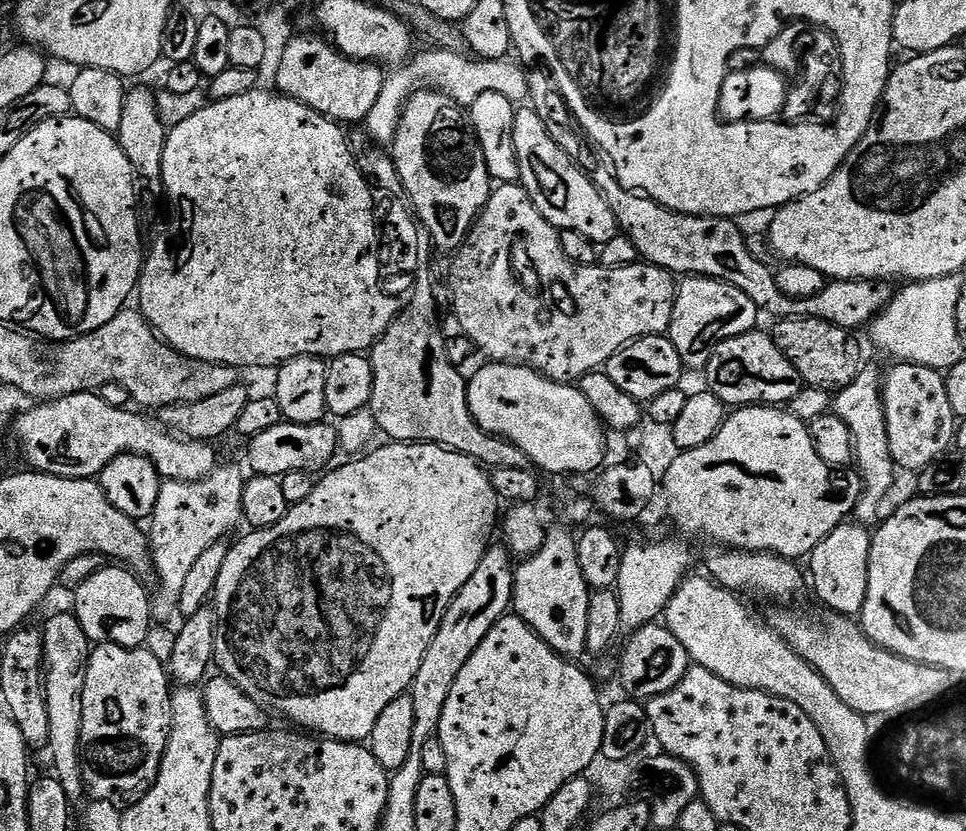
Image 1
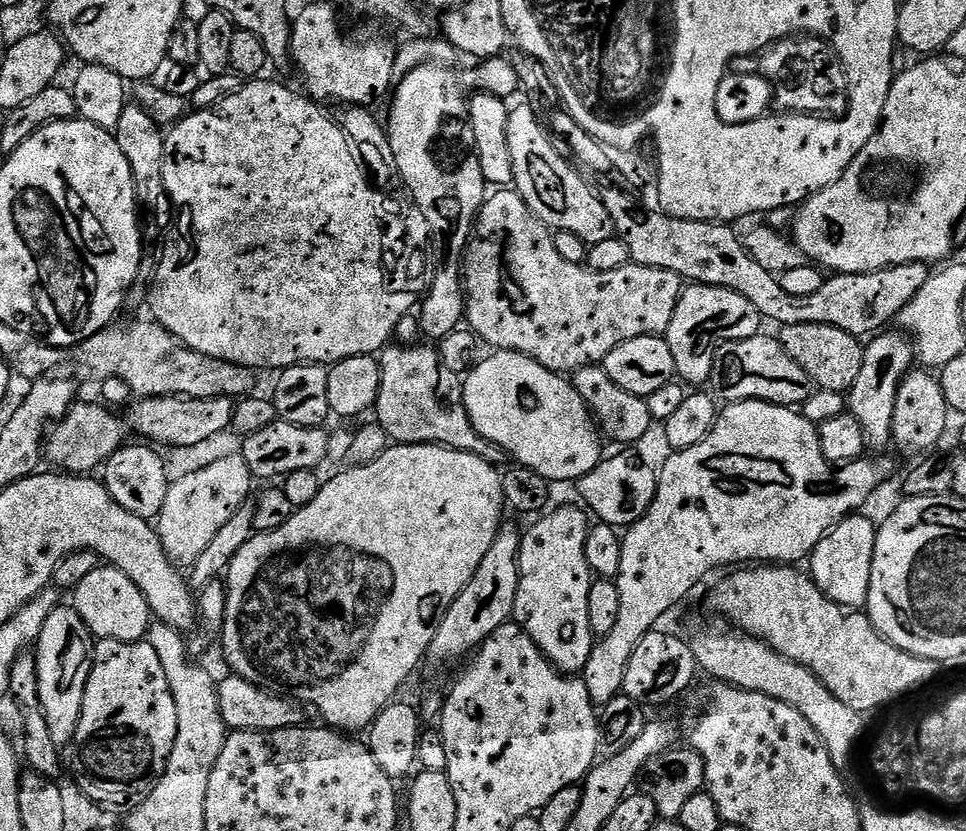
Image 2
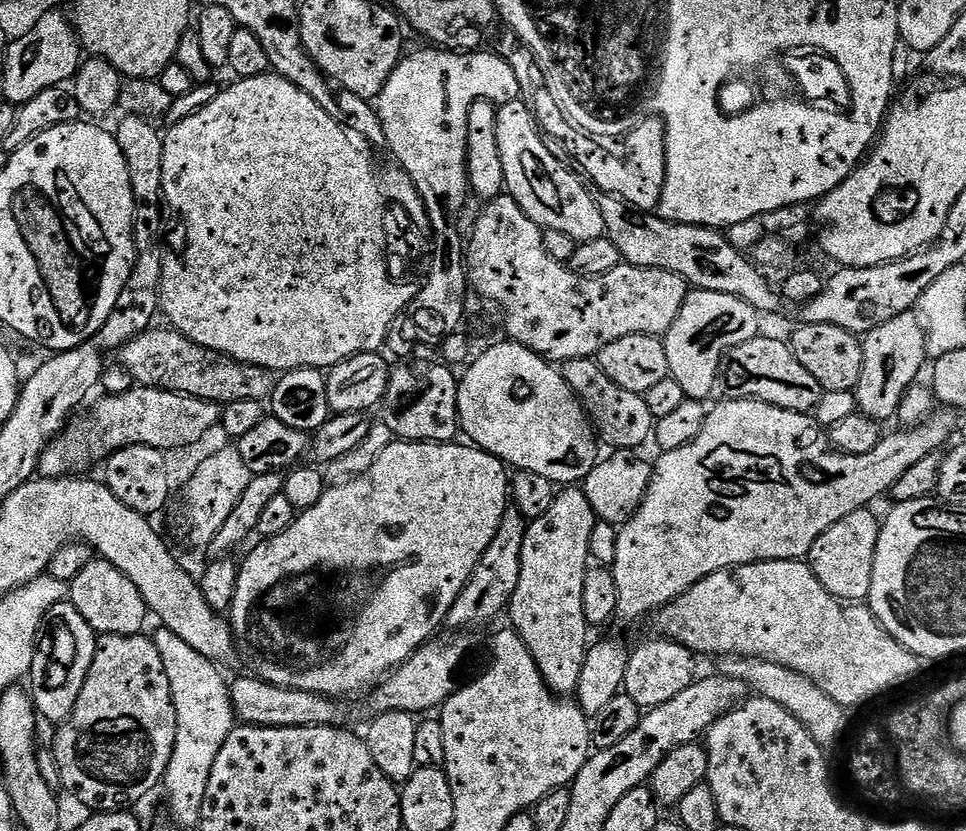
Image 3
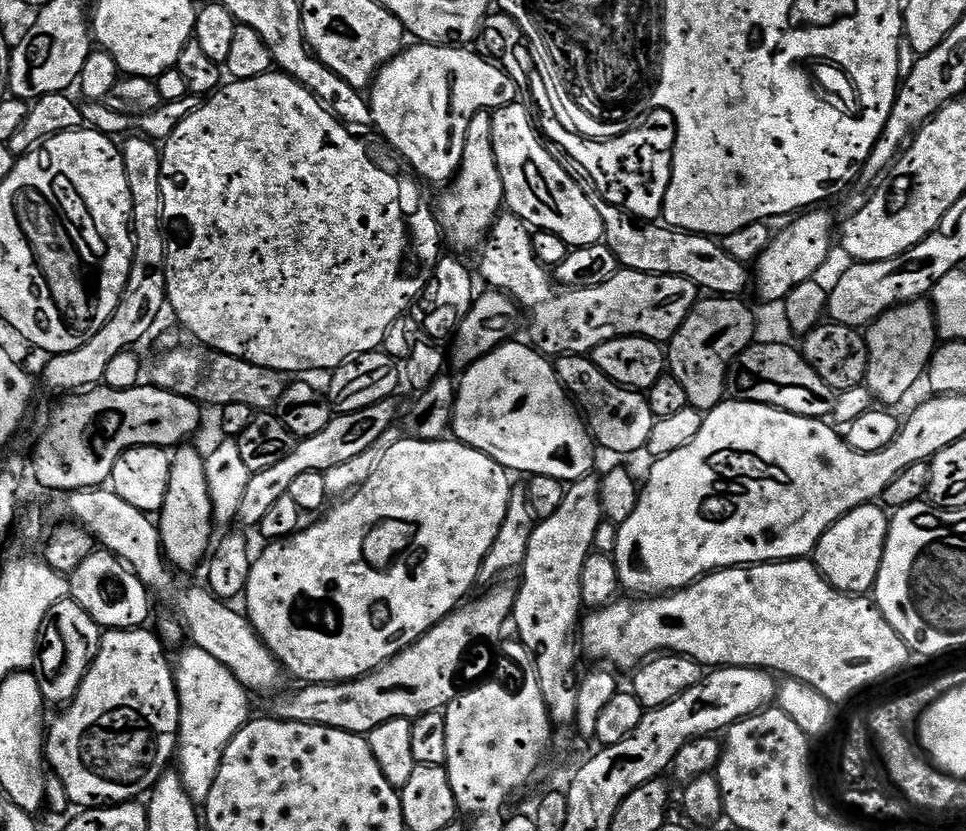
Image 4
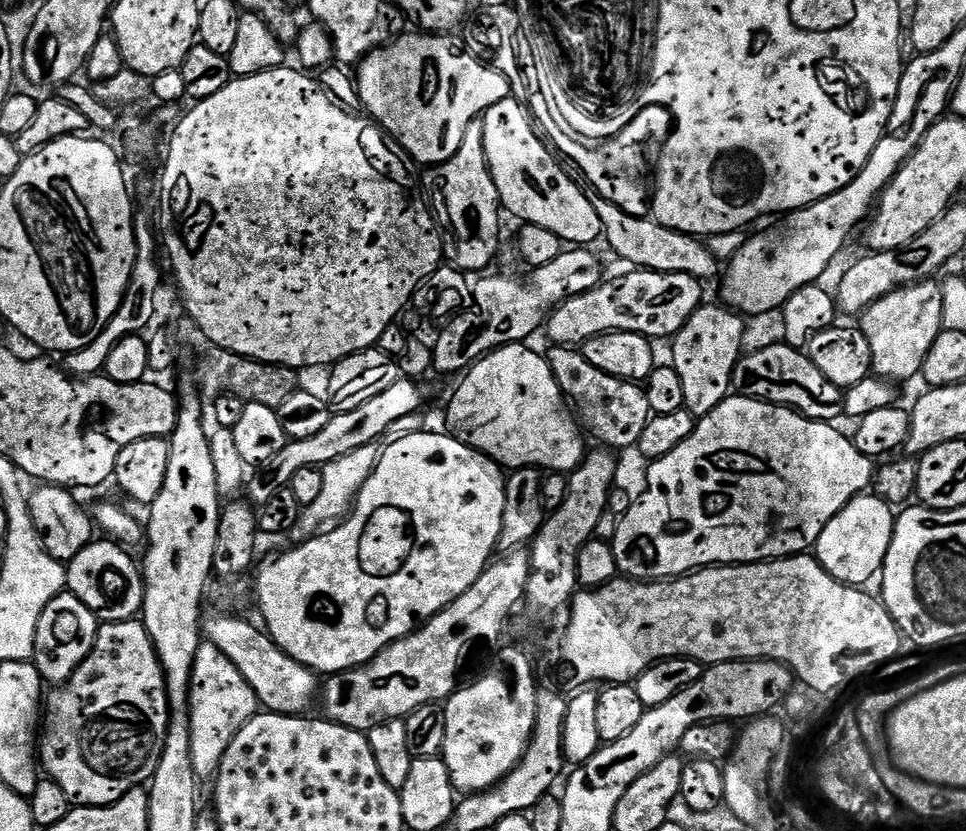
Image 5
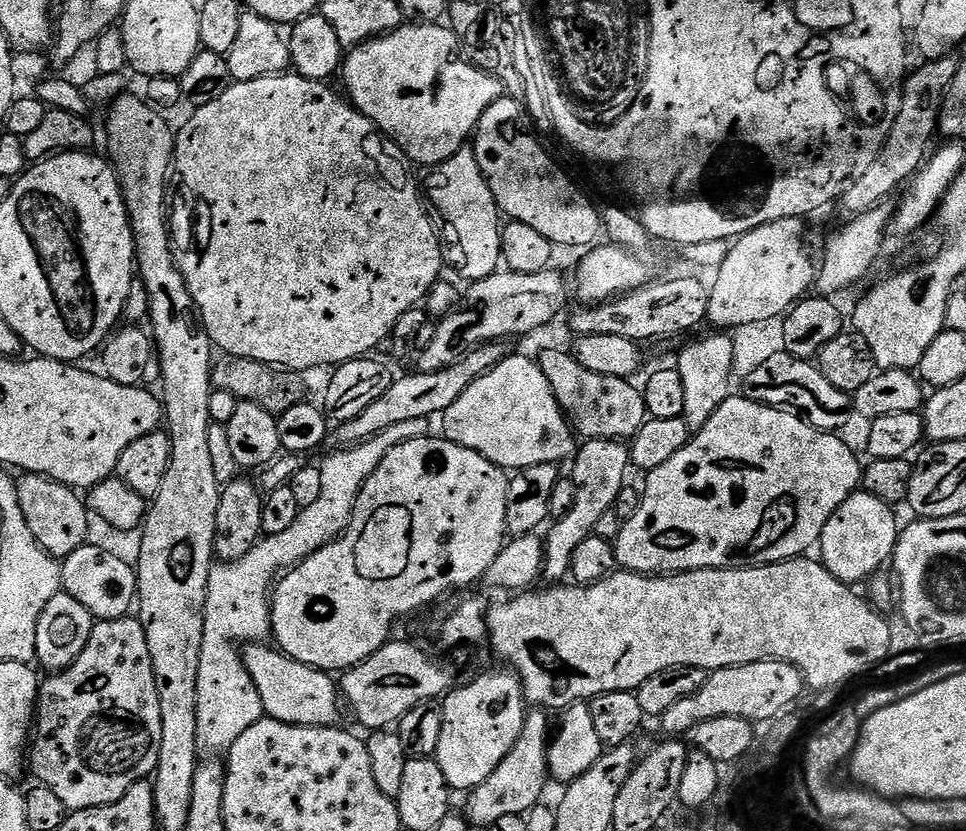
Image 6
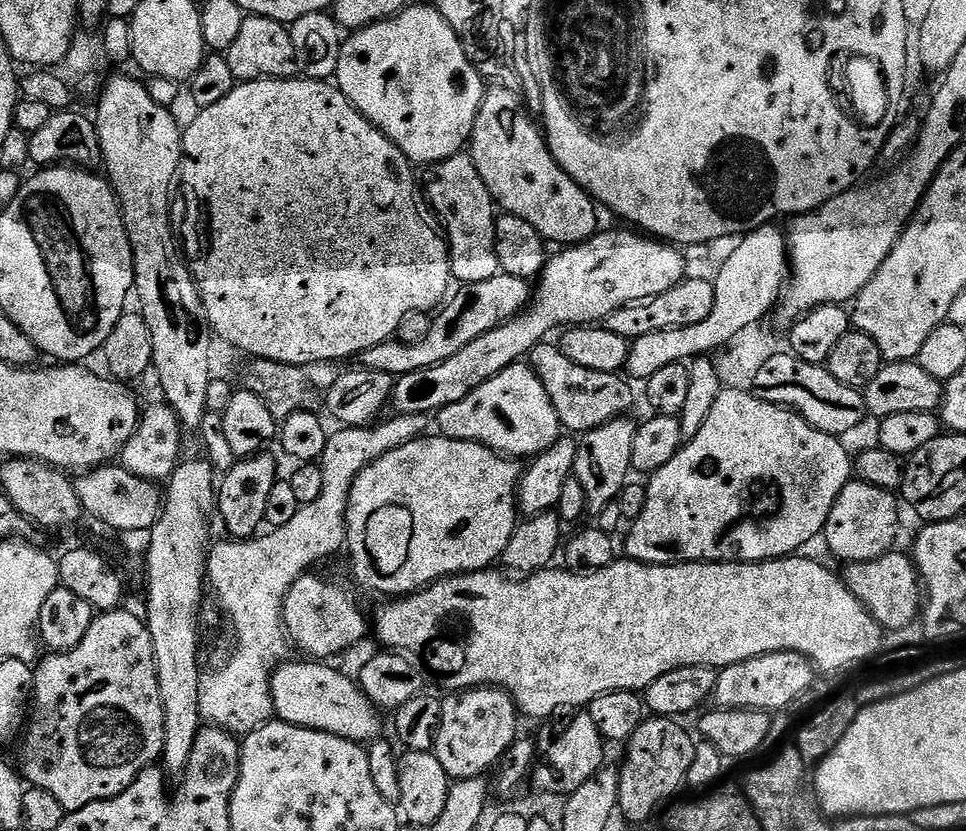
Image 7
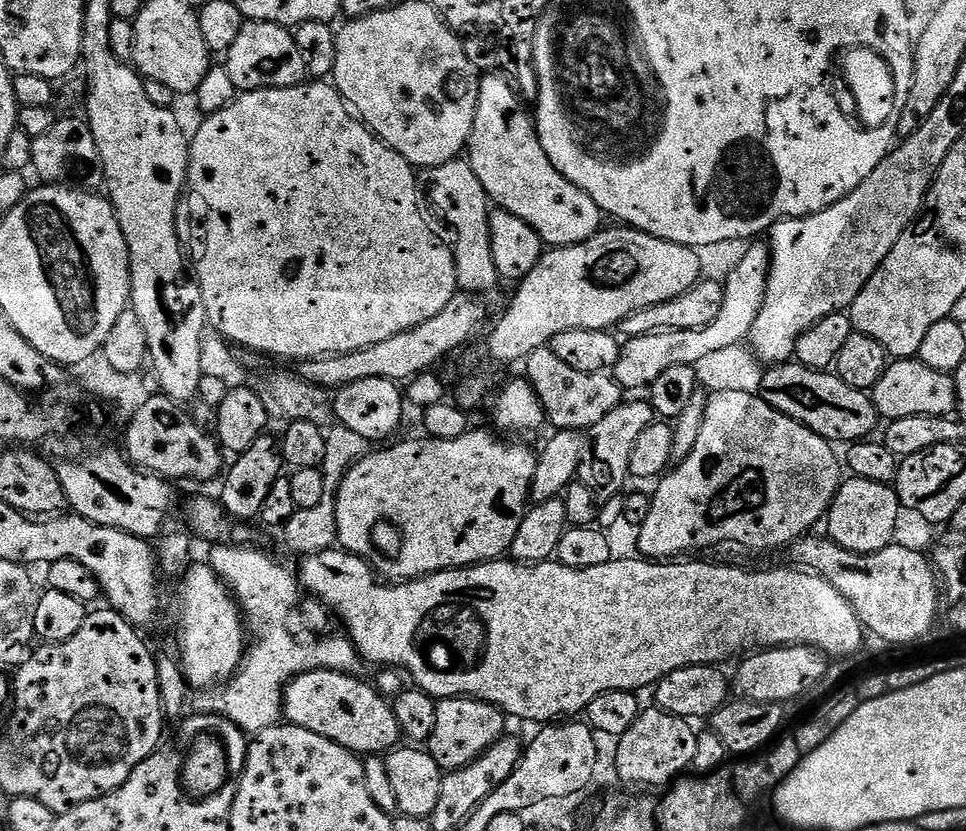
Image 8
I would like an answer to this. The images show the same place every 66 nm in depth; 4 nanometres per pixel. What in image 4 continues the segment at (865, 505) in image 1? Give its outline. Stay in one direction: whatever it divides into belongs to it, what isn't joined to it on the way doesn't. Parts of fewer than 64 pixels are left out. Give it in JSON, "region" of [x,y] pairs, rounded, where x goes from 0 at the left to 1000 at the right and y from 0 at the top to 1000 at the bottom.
{"region":[[[960,360],[946,361],[942,366],[931,366],[913,378],[898,396],[899,439],[894,451],[894,462],[904,483],[915,489],[928,486],[948,461],[953,461],[965,432],[965,425],[971,418],[969,403],[969,378]]]}

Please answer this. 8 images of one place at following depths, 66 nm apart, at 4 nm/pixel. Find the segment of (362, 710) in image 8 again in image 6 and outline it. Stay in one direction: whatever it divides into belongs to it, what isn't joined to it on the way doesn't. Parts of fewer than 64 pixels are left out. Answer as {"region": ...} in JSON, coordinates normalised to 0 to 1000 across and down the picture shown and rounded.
{"region":[[[261,773],[252,781],[253,800],[271,840],[274,863],[278,866],[307,871],[318,876],[343,876],[354,853],[350,823],[341,810],[300,793],[289,782],[281,785],[273,773]]]}

